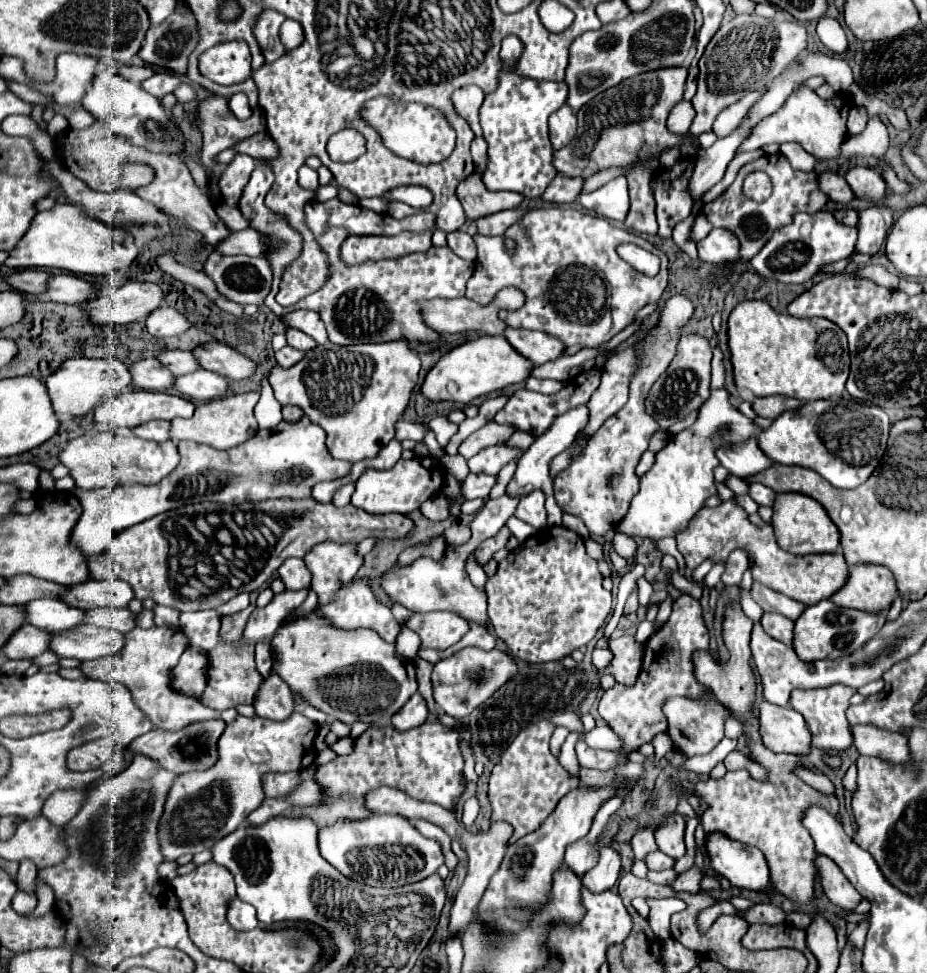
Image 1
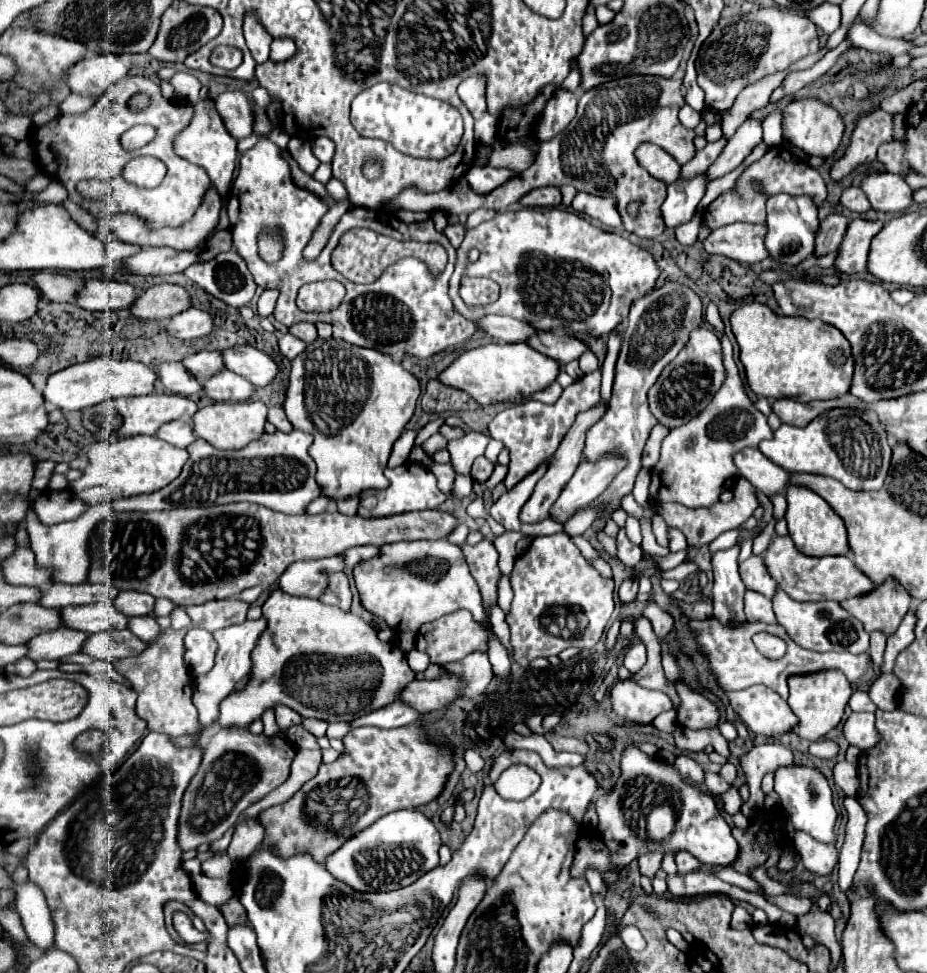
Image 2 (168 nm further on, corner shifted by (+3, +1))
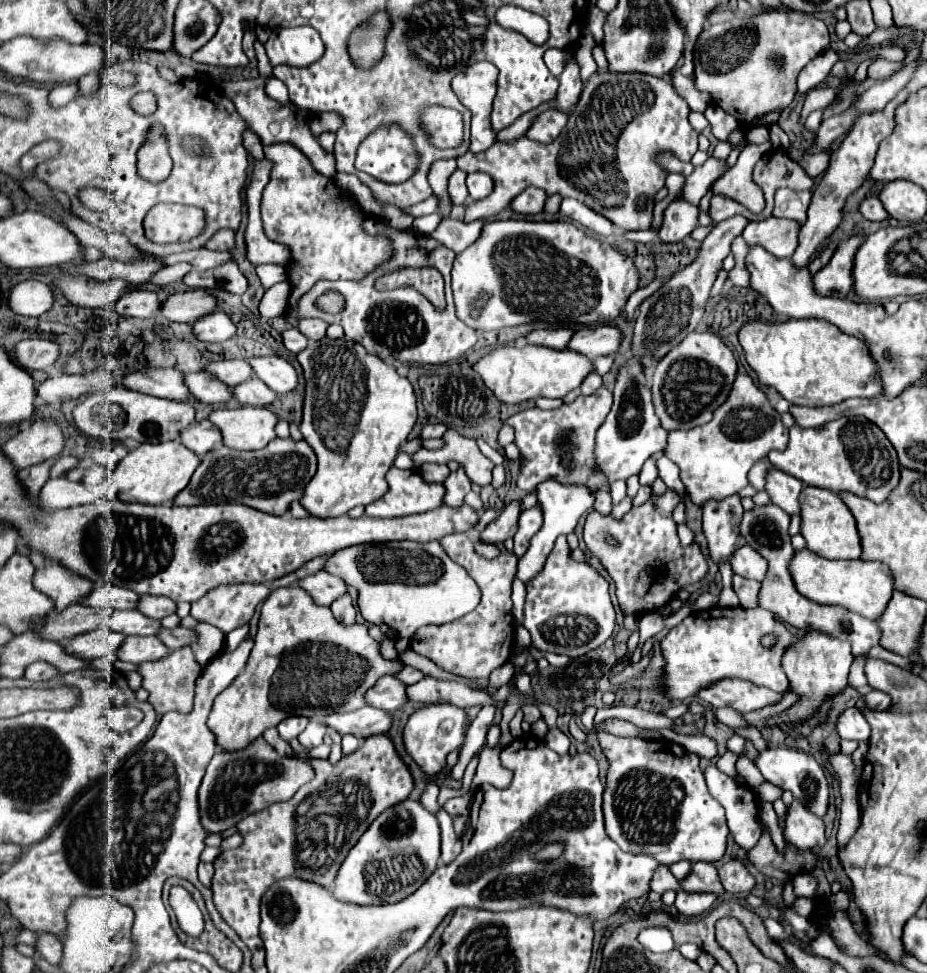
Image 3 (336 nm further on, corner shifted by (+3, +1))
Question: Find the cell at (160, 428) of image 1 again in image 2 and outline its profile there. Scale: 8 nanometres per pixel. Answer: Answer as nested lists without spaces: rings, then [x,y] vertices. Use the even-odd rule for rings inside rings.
[[[178,419],[178,421],[170,421],[170,423],[162,425],[158,429],[156,437],[164,439],[170,445],[180,447],[180,449],[186,449],[188,445],[192,445],[198,439],[198,435],[192,429],[192,421],[190,419]]]

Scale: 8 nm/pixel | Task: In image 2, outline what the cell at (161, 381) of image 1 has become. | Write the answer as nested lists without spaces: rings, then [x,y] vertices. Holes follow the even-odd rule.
[[[164,363],[158,369],[158,379],[170,393],[178,395],[198,395],[202,393],[202,383],[182,365],[182,363]]]

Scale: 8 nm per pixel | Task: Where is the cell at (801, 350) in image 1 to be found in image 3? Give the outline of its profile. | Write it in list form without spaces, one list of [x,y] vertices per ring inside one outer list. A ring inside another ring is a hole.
[[[752,319],[744,323],[738,331],[740,345],[746,353],[746,361],[764,387],[774,387],[792,405],[834,405],[850,397],[878,397],[880,385],[874,377],[874,361],[870,361],[864,341],[842,333],[838,327],[822,319],[788,319],[784,323],[768,323],[762,319]]]

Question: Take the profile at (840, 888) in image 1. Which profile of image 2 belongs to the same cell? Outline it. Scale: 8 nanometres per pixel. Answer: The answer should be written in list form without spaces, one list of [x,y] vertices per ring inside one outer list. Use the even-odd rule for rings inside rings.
[[[794,833],[794,847],[804,867],[816,875],[830,875],[838,863],[838,851],[834,845],[820,845],[808,833]]]

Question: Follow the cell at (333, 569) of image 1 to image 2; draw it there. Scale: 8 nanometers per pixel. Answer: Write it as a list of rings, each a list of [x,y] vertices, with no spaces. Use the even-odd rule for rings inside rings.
[[[344,573],[330,575],[330,585],[328,585],[326,593],[320,597],[320,601],[326,603],[326,605],[334,605],[334,607],[340,607],[340,609],[348,611],[350,603],[352,603],[348,577]]]

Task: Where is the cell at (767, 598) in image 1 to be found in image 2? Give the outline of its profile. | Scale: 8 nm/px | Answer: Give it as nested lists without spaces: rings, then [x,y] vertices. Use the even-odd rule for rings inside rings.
[[[752,555],[750,559],[740,563],[740,577],[748,589],[754,589],[764,597],[772,599],[772,595],[776,593],[776,581],[770,577],[762,555]]]

